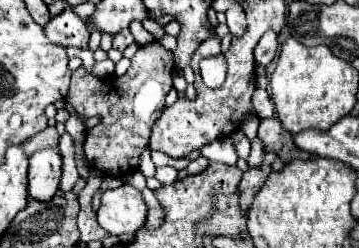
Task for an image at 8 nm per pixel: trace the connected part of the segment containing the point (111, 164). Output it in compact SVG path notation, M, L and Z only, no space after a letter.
M157 41L139 47L139 51L131 59L129 71L123 77L117 77L113 83L109 79L97 79L89 75L83 67L73 71L67 95L67 101L73 105L73 109L81 117L95 117L97 113L107 109L103 113L105 117L101 117L101 123L89 129L85 139L85 159L93 169L111 177L123 177L137 169L139 153L149 143L151 127L159 117L159 111L163 111L165 97L173 87L171 77L173 55Z

